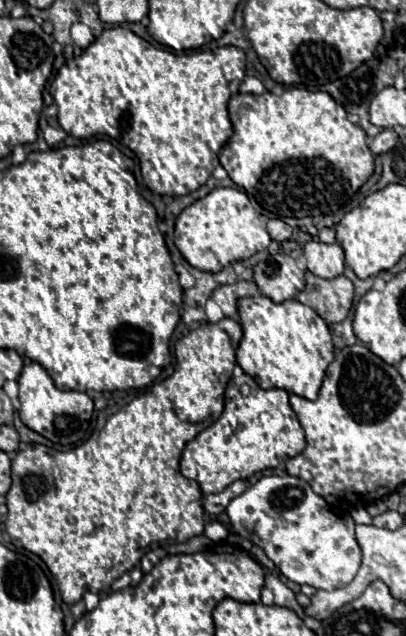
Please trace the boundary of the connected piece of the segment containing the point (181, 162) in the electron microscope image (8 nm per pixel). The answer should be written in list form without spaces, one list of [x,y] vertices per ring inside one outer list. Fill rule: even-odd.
[[[110,27],[80,55],[68,60],[50,83],[50,93],[58,107],[58,123],[68,135],[90,139],[94,135],[108,135],[130,147],[140,161],[142,179],[146,187],[158,195],[188,195],[202,187],[220,165],[218,151],[232,135],[228,119],[228,99],[232,87],[242,83],[246,73],[244,51],[232,45],[216,50],[175,53],[152,47],[146,39],[130,29]]]

